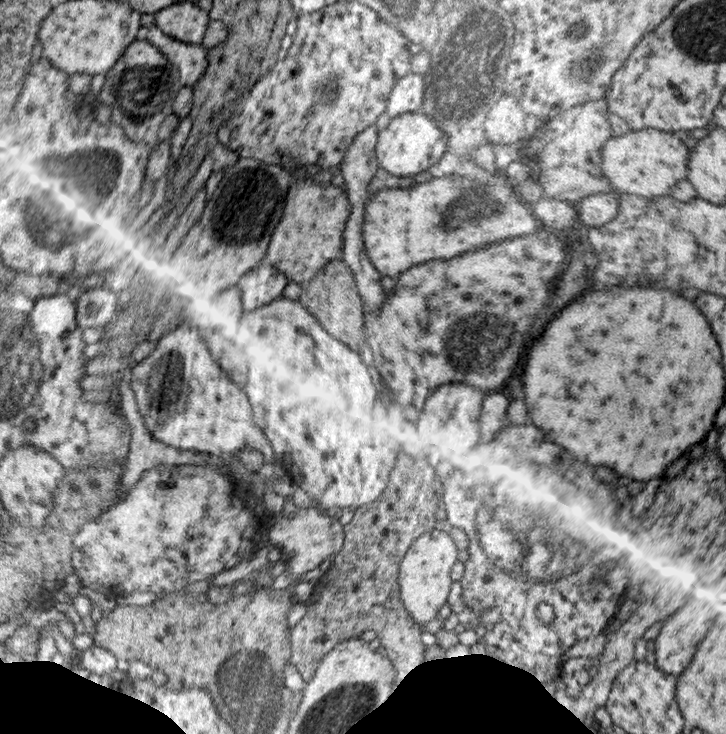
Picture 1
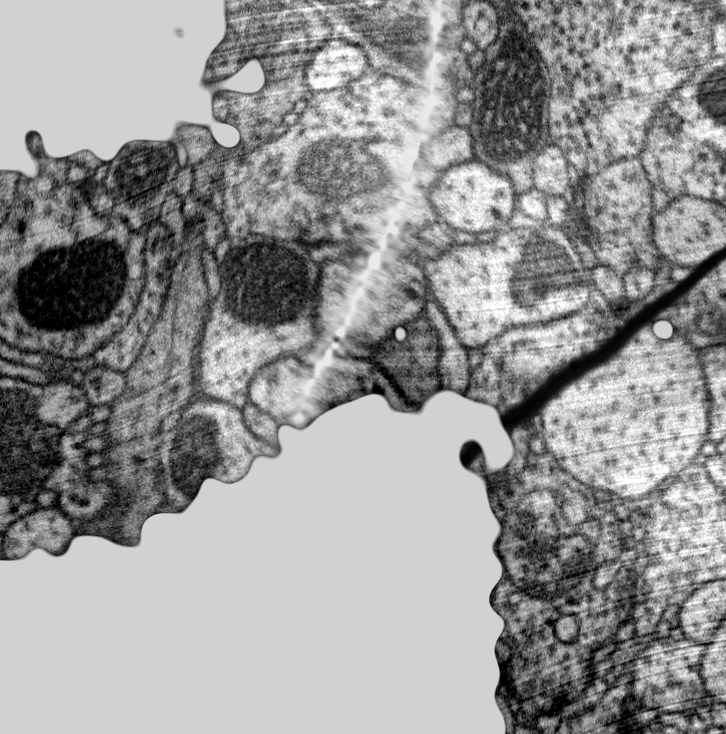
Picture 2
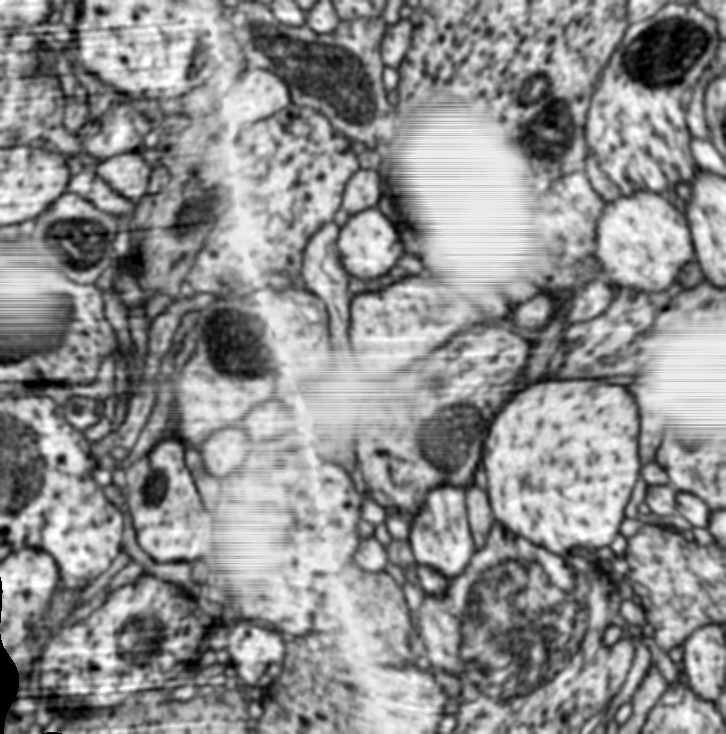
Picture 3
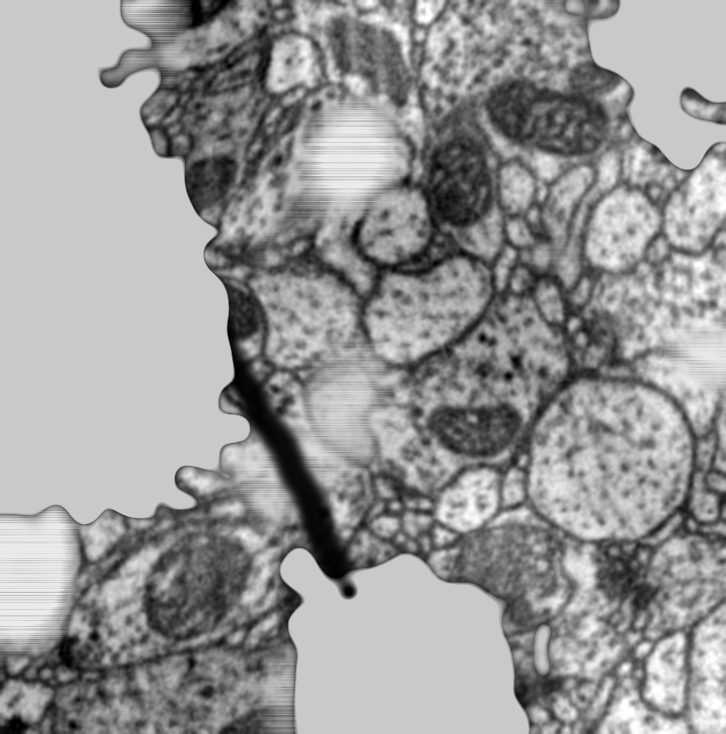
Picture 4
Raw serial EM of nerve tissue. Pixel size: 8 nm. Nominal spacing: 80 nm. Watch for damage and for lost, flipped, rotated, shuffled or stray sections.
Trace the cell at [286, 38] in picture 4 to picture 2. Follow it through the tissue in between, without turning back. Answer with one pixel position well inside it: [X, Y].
[337, 63]

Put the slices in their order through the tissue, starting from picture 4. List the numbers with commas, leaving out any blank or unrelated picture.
4, 3, 1, 2

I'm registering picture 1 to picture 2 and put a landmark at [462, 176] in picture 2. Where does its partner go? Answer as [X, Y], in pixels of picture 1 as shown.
[411, 124]

